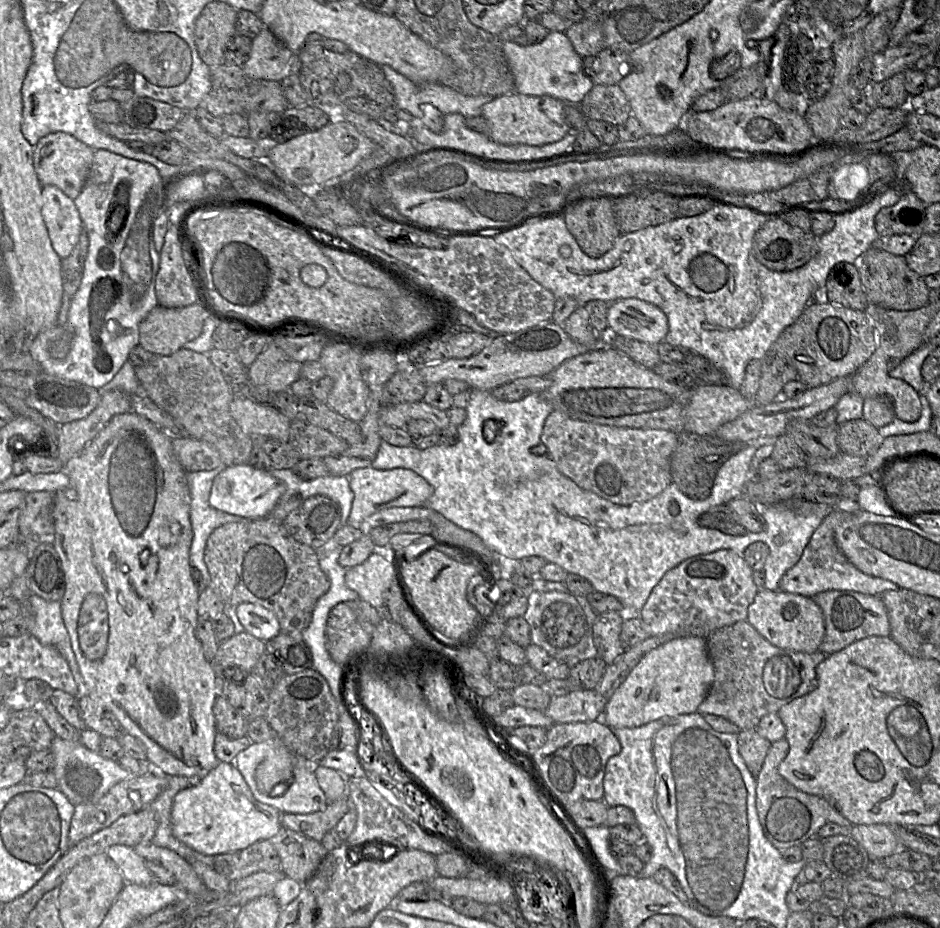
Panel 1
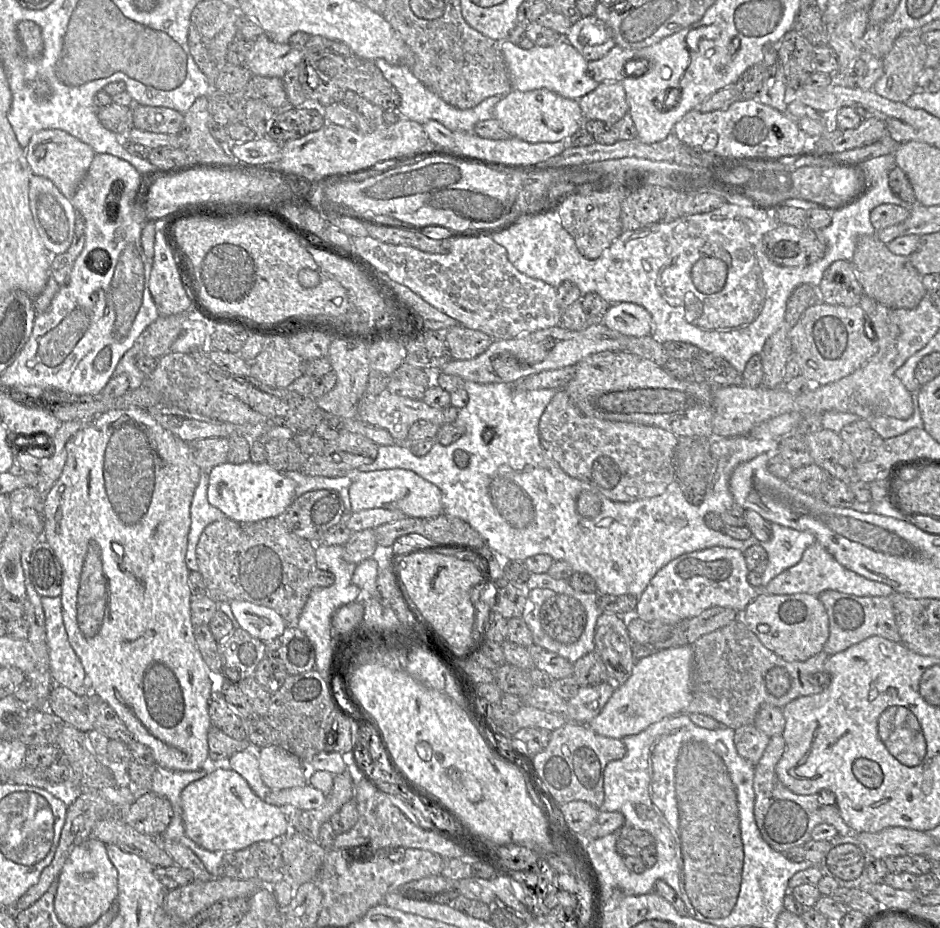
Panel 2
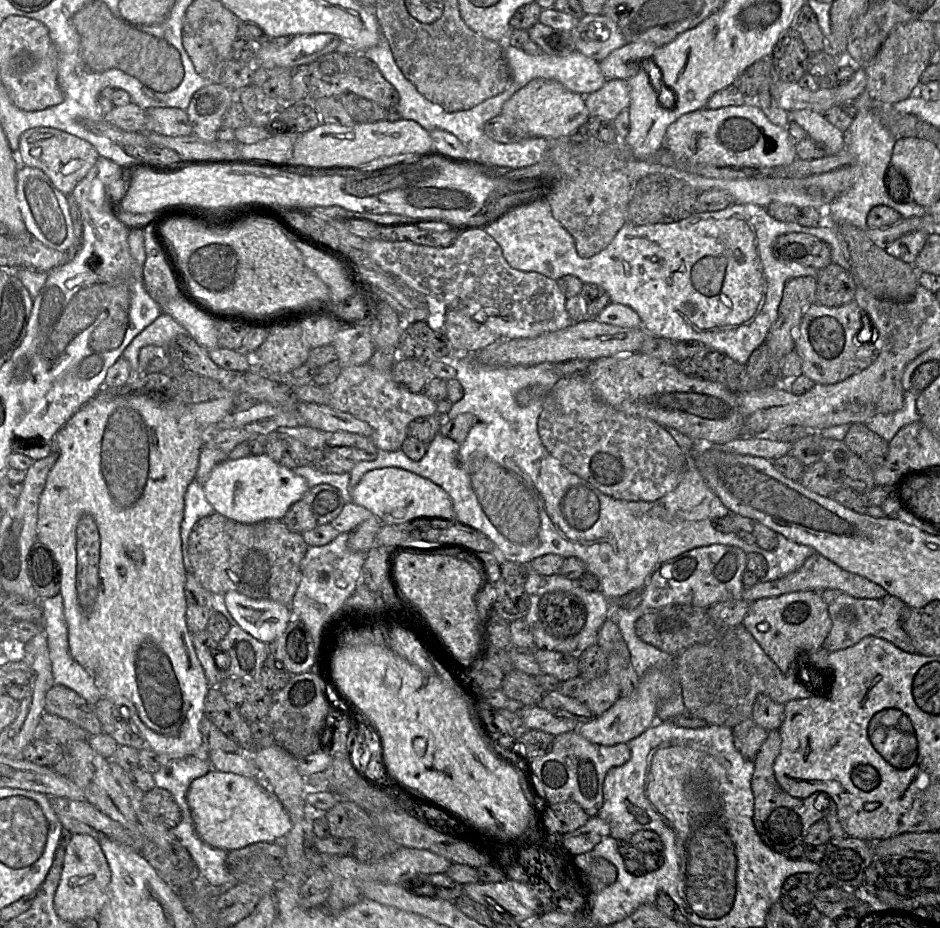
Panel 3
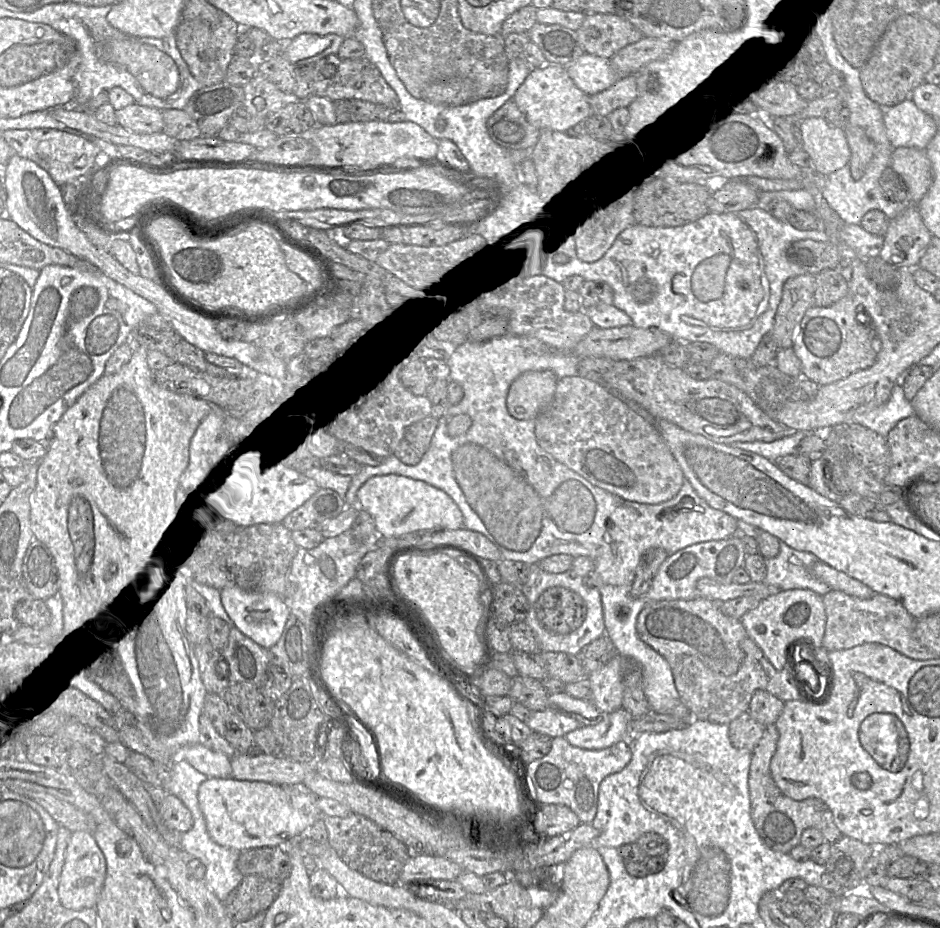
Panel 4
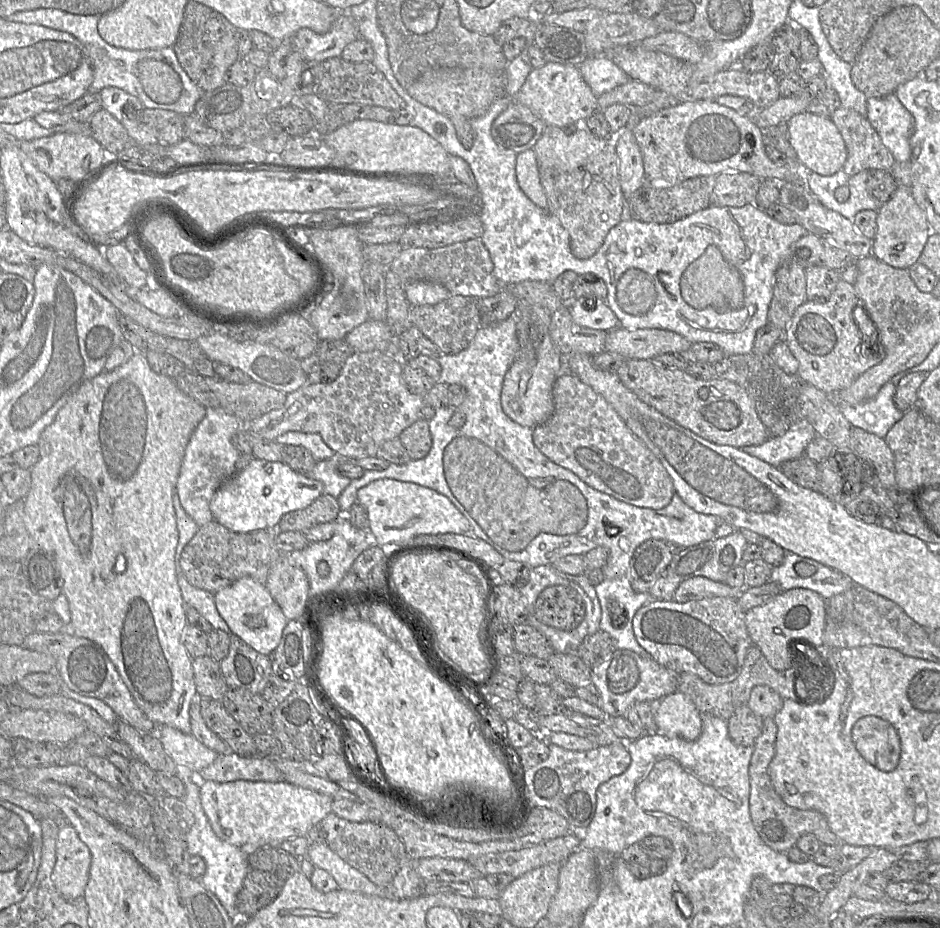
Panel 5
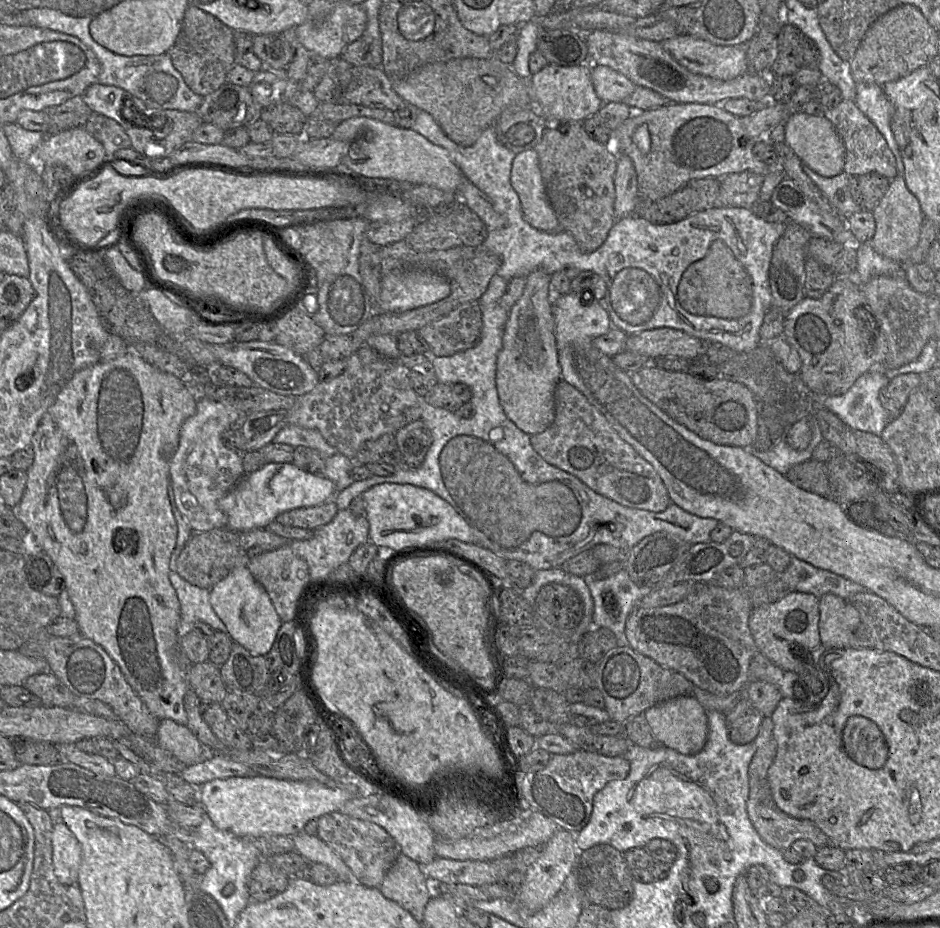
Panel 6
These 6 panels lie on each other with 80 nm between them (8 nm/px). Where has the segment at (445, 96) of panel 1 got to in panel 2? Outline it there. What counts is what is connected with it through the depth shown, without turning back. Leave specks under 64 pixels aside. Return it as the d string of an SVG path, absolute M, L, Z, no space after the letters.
M376 59L374 63L380 69L386 80L389 81L400 94L398 109L402 114L402 118L418 122L422 125L429 120L436 120L452 132L473 132L474 126L478 122L494 118L494 108L496 104L507 95L495 95L483 100L473 108L460 109L446 103L438 95L424 86L423 83L414 76L408 66L391 64L384 59Z

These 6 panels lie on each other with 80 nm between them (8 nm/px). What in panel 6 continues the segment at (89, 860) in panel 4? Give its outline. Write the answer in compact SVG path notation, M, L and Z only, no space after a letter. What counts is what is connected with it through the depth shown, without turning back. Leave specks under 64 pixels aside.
M56 819L52 830L53 869L64 885L77 883L81 864L81 846L71 830Z

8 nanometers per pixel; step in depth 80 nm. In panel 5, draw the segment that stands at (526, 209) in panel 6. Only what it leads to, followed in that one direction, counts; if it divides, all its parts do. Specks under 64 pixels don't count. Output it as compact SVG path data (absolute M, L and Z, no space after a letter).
M528 149L516 156L516 178L524 194L538 207L547 210L548 201L538 172L534 149Z

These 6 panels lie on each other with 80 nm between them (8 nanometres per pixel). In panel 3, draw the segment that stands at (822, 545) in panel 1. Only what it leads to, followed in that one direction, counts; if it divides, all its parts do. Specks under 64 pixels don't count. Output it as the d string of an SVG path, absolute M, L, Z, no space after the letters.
M814 553L800 568L782 578L768 582L759 581L754 586L744 587L742 600L752 603L759 599L778 597L797 591L821 592L822 590L840 590L857 599L880 599L888 595L881 586L862 576L843 570L819 553Z

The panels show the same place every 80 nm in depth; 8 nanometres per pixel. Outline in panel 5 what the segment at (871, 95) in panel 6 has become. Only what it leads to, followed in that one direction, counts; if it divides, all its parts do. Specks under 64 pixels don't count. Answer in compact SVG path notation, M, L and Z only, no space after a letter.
M895 94L868 98L866 118L896 161L910 160L914 119Z

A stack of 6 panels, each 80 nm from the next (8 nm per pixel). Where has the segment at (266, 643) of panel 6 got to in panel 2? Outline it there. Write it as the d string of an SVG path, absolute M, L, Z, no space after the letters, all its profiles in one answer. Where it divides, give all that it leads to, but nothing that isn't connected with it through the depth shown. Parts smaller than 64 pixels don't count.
M237 599L229 604L240 627L265 643L282 635L287 626L272 608Z

